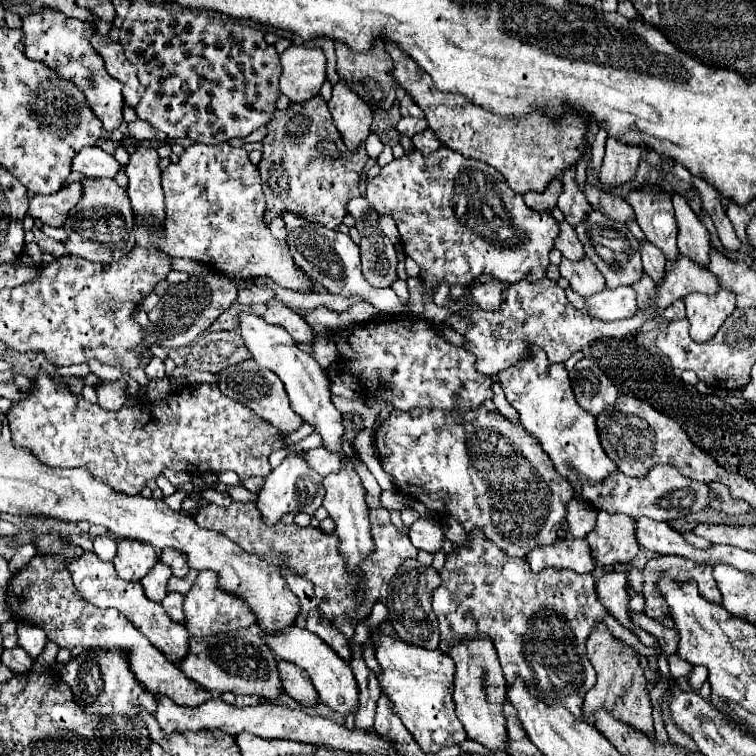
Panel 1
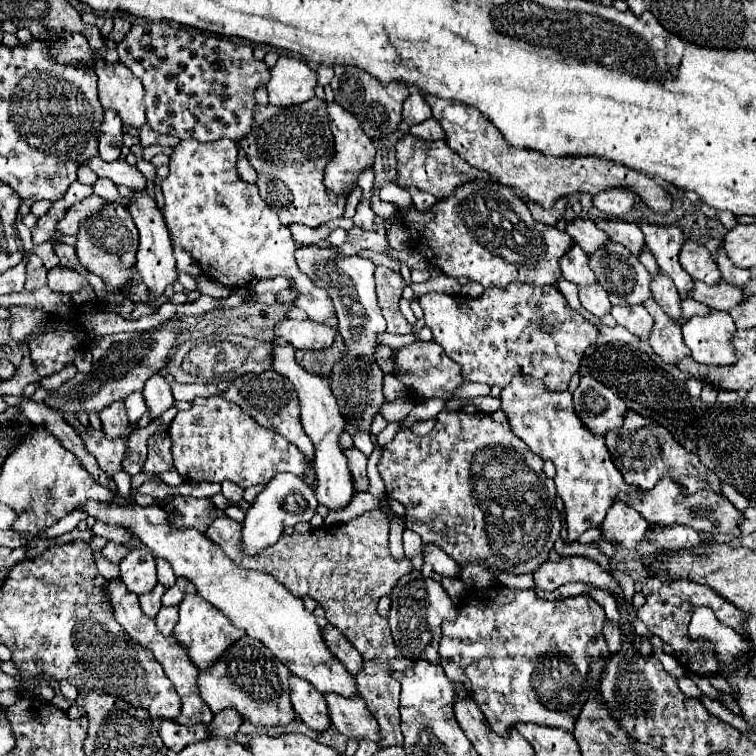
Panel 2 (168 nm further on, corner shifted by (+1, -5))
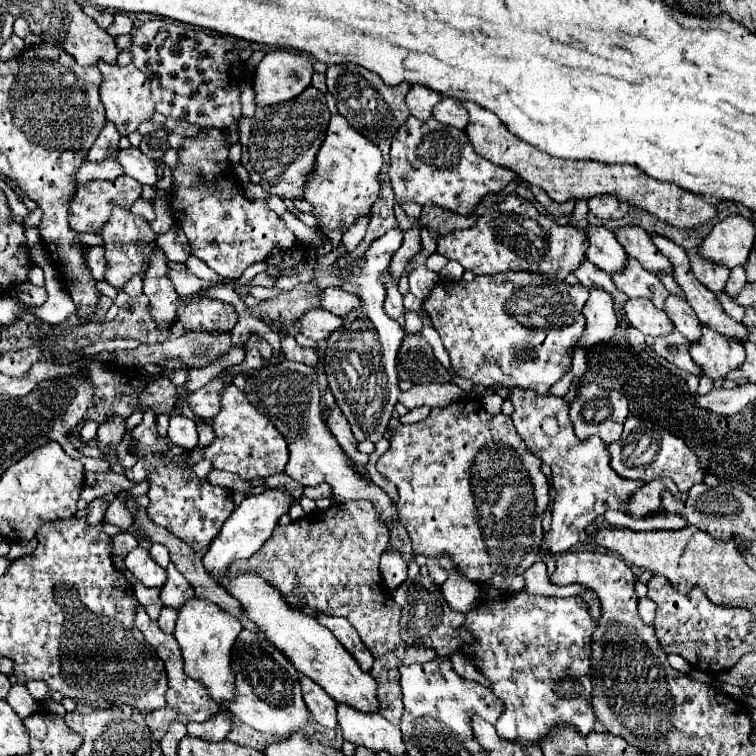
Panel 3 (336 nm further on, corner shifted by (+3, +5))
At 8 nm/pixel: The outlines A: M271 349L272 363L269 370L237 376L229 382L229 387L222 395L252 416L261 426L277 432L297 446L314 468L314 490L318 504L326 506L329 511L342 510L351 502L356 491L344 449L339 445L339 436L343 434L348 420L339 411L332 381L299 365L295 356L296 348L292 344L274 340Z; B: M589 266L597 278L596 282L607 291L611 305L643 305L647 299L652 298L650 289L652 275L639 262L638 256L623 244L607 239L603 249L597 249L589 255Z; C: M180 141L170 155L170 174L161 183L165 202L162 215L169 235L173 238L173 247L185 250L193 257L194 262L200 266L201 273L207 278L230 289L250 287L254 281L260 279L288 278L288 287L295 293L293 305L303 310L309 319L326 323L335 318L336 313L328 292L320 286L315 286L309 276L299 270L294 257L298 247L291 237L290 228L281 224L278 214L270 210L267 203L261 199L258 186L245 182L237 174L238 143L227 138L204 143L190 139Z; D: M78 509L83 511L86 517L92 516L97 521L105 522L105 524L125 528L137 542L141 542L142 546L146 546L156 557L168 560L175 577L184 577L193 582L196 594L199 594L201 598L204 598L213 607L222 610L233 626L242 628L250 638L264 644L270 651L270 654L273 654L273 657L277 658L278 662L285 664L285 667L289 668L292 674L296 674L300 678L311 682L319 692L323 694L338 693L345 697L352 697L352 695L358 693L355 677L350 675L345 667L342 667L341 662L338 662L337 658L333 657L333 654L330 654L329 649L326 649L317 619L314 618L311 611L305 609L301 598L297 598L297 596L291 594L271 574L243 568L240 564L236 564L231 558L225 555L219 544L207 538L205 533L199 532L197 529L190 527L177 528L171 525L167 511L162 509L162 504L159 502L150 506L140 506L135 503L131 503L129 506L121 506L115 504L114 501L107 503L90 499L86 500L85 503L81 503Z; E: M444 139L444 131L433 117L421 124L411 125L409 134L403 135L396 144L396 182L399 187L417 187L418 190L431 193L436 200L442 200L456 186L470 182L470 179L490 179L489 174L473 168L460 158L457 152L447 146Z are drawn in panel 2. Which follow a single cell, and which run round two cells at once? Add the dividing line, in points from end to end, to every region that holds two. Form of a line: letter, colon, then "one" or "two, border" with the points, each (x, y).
A: two, border (270, 369), (284, 375), (293, 387), (299, 407), (300, 426), (312, 443), (312, 461)
B: one
C: one
D: one
E: two, border (409, 134), (426, 140), (443, 140)

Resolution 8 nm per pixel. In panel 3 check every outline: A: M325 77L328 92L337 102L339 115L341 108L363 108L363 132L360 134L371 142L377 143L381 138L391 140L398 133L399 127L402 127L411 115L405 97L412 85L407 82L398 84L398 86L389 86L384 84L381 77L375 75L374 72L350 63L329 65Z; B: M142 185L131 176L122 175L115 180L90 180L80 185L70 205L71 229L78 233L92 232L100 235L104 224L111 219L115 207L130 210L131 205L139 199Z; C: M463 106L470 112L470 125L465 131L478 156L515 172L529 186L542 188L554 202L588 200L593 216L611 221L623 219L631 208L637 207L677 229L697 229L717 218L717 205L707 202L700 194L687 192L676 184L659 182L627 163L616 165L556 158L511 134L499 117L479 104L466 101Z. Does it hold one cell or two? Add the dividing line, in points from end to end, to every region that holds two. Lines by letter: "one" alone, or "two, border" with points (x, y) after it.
A: one
B: one
C: two, border (588, 200), (595, 195), (608, 194), (617, 197), (631, 207)

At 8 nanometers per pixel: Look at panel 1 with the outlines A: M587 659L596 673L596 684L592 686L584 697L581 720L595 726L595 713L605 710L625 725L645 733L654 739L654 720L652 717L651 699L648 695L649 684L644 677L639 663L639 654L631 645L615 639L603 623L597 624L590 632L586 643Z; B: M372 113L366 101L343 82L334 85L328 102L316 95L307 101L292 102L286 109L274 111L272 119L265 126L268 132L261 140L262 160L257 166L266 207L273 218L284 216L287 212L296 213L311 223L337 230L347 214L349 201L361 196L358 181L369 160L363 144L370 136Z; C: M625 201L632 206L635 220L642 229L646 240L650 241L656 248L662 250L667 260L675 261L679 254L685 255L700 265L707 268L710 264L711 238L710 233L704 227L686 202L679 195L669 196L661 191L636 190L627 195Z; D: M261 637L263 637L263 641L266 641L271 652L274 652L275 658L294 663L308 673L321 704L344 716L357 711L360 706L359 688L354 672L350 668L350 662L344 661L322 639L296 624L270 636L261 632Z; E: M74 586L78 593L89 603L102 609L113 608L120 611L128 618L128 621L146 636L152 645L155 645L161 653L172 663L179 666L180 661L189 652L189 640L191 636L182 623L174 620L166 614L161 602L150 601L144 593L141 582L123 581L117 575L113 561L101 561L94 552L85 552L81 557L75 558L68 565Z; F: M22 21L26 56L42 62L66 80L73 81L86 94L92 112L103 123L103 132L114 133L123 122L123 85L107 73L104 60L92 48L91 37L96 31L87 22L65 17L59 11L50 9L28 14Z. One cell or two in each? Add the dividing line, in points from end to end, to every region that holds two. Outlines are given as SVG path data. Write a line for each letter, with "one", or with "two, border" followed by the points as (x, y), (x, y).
A: one
B: two, border (327, 102), (333, 124), (339, 132), (343, 143), (352, 151), (362, 146)
C: two, border (671, 196), (670, 200), (677, 226), (676, 246), (679, 253)
D: one
E: one
F: one

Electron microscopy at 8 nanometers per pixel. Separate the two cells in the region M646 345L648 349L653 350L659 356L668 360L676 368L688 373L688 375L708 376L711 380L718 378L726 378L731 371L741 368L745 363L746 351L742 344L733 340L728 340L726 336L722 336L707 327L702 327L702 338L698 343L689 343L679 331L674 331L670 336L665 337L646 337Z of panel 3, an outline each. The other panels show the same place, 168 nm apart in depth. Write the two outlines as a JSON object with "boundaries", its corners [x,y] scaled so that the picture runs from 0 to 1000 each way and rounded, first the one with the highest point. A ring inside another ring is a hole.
{"boundaries":[[[[930,431],[929,447],[913,456],[913,471],[926,487],[927,496],[948,503],[980,487],[985,480],[987,464],[984,456]]],[[[892,438],[886,444],[854,446],[857,462],[884,476],[894,487],[910,496],[929,497],[926,487],[921,484],[913,471],[913,454],[898,438]]]]}

